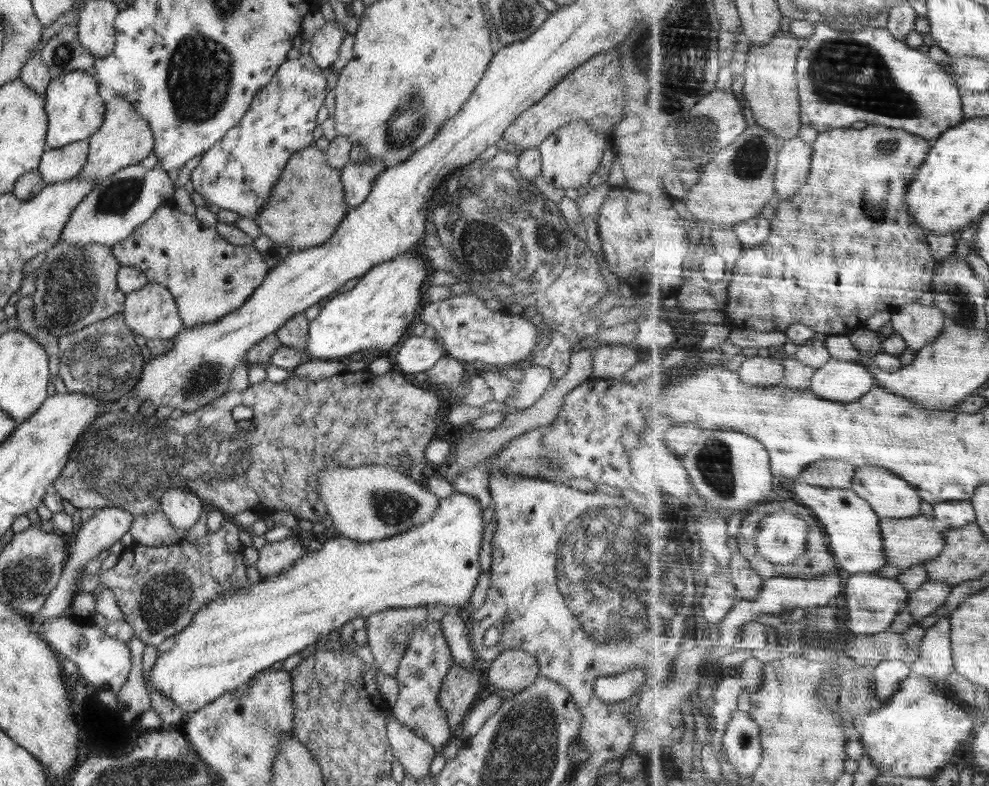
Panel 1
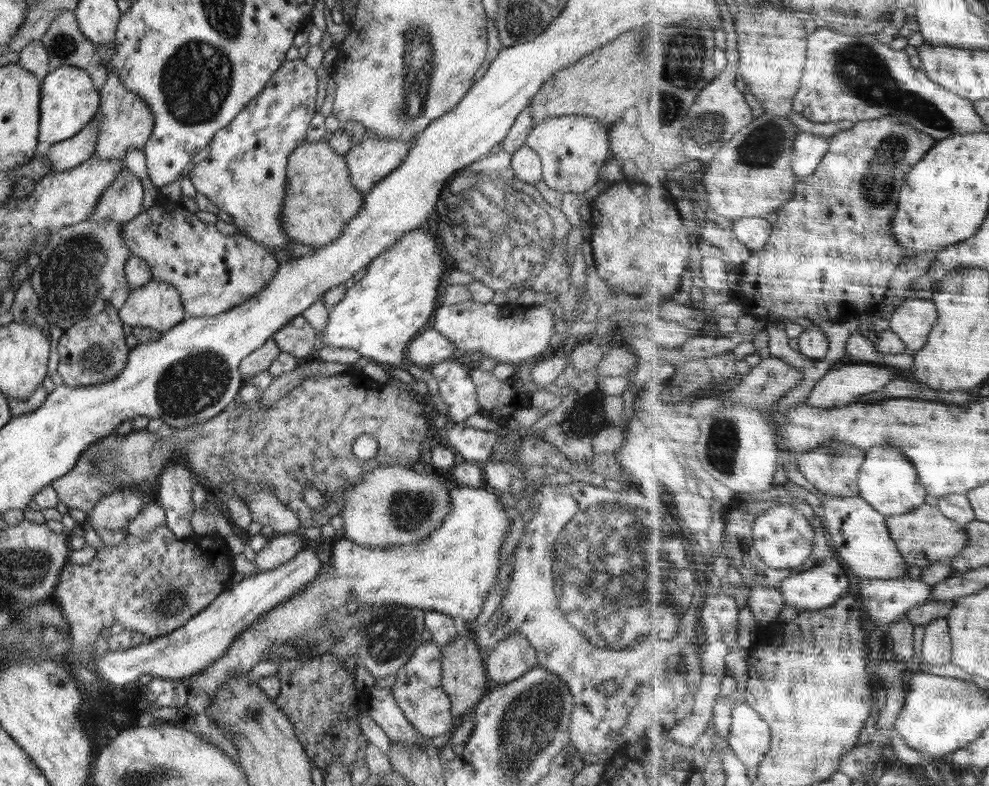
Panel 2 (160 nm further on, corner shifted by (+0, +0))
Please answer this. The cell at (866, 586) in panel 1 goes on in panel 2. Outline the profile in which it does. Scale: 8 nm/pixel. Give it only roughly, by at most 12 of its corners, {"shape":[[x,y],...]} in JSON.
{"shape":[[910,577],[864,578],[860,600],[885,630],[933,600],[933,587]]}

